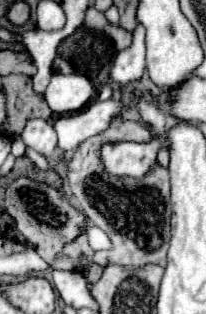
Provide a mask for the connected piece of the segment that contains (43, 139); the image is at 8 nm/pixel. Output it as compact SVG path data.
M43 118L29 120L21 132L21 140L27 144L27 148L33 148L43 156L51 156L57 148L57 132L53 124Z

